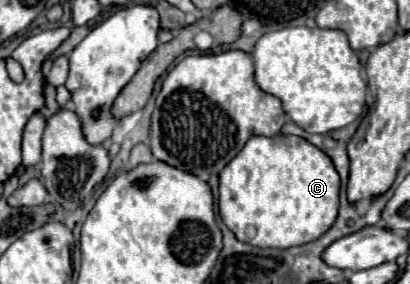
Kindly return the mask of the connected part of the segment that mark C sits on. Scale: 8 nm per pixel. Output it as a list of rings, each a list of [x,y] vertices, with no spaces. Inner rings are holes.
[[[250,137],[244,149],[220,173],[218,211],[226,227],[234,231],[236,239],[242,239],[242,243],[288,249],[294,245],[310,243],[330,229],[338,215],[338,189],[340,177],[332,165],[332,159],[302,137]]]

